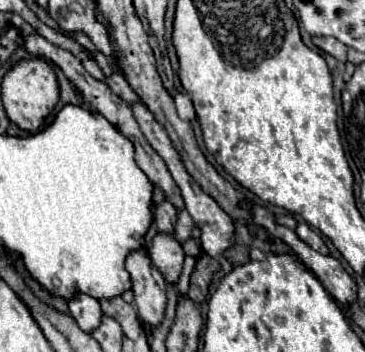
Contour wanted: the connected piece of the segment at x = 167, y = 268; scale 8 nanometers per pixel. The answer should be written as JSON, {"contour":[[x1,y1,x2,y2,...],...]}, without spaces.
{"contour":[[158,234,152,246,148,248,148,254,154,266,162,272,164,280,168,284,176,284,182,272,182,264,184,264,184,252,182,252,182,246,176,242,176,238]]}

